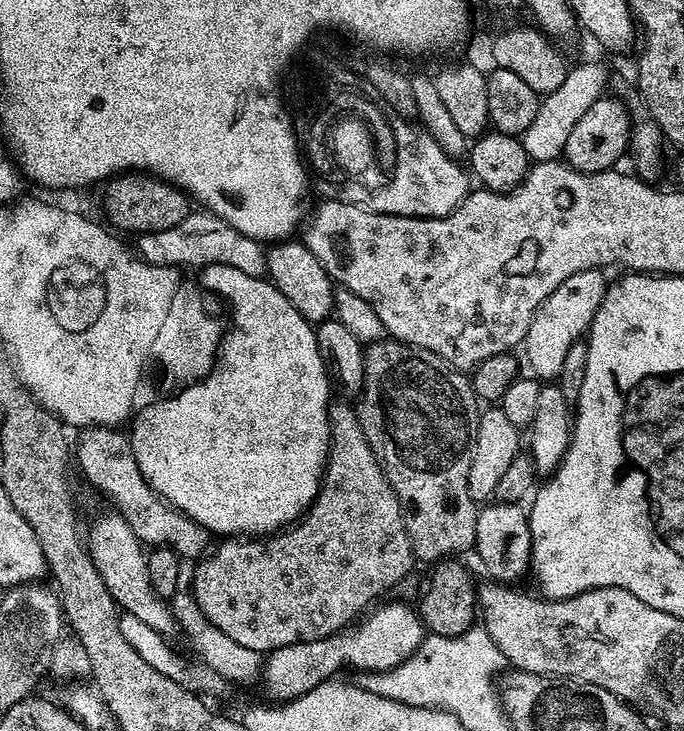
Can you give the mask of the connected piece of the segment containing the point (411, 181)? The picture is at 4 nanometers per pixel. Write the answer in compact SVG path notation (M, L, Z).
M405 122L399 130L391 130L390 136L400 143L400 156L408 160L400 169L393 171L391 175L396 179L396 208L388 208L387 216L418 216L431 218L434 216L449 216L460 207L464 197L470 191L470 176L463 167L459 168L457 161L448 156L438 146L438 142L425 132L423 127L415 123Z

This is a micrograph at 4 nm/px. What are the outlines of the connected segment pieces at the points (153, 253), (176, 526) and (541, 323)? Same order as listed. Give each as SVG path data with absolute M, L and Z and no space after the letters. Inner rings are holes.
M207 210L193 211L185 220L178 222L178 226L141 235L139 240L139 255L146 262L161 264L163 268L183 270L188 267L203 270L209 266L232 266L234 270L242 270L242 274L259 277L263 277L268 271L265 245L254 238L246 238L246 234L238 234L238 230L234 230Z
M86 428L79 433L80 441L74 444L74 460L80 463L89 482L112 503L111 507L134 530L141 544L152 548L172 548L185 561L196 562L209 551L210 533L189 516L173 508L167 500L154 491L151 484L142 478L138 462L134 458L132 441L116 428Z
M587 268L578 274L570 274L570 278L566 278L566 282L562 282L562 286L558 286L558 290L554 290L554 294L550 294L550 298L546 298L542 306L538 306L522 345L525 356L523 359L526 364L528 359L533 377L544 382L559 377L566 352L592 327L592 319L598 314L598 306L604 301L604 275L599 268Z

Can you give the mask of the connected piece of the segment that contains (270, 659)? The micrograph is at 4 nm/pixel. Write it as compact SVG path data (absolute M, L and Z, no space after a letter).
M383 604L376 606L381 606L381 608L373 607L351 630L341 631L327 640L303 640L301 644L282 646L278 650L267 653L262 669L262 681L264 680L265 690L273 696L271 699L276 702L283 702L305 696L310 690L314 690L319 684L324 683L325 680L333 679L339 673L336 671L343 664L349 664L350 667L357 668L360 672L375 674L390 672L406 658L413 656L426 635L426 629L417 609L415 607L407 608L404 604Z

